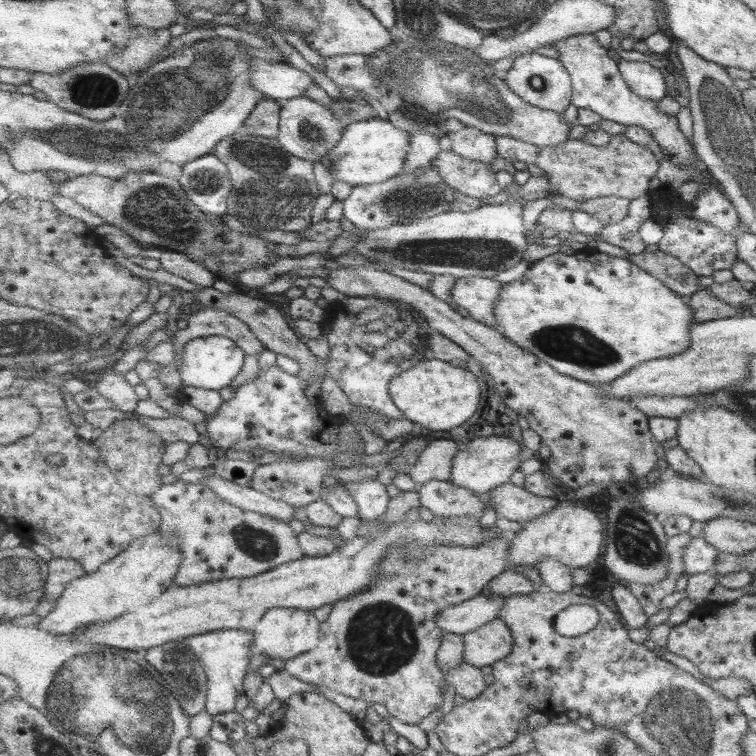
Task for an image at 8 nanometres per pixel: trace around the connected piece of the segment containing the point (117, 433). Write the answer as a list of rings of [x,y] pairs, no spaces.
[[[138,419],[116,420],[97,440],[95,440],[102,458],[117,475],[118,480],[132,492],[152,497],[164,486],[160,466],[164,464],[164,452],[168,442]]]

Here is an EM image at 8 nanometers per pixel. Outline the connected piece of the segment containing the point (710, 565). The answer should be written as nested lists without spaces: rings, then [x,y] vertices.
[[[699,535],[691,537],[690,544],[684,548],[684,575],[712,573],[719,557],[719,551]]]

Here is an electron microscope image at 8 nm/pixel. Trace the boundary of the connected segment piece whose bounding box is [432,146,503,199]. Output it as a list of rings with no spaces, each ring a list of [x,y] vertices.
[[[448,146],[434,160],[432,167],[436,167],[442,173],[448,185],[468,196],[490,198],[502,192],[497,172],[494,172],[491,164],[464,158]]]

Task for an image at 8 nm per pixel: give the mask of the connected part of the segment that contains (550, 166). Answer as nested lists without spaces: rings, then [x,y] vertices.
[[[497,135],[499,154],[513,164],[514,161],[535,164],[546,172],[546,178],[550,181],[548,191],[552,195],[566,196],[578,203],[602,196],[619,196],[628,198],[629,201],[648,195],[650,180],[654,178],[663,157],[652,152],[649,148],[636,144],[626,138],[626,135],[612,135],[608,145],[594,146],[582,139],[568,139],[566,142],[554,146],[536,146],[534,143],[524,142],[522,139],[511,136]]]

